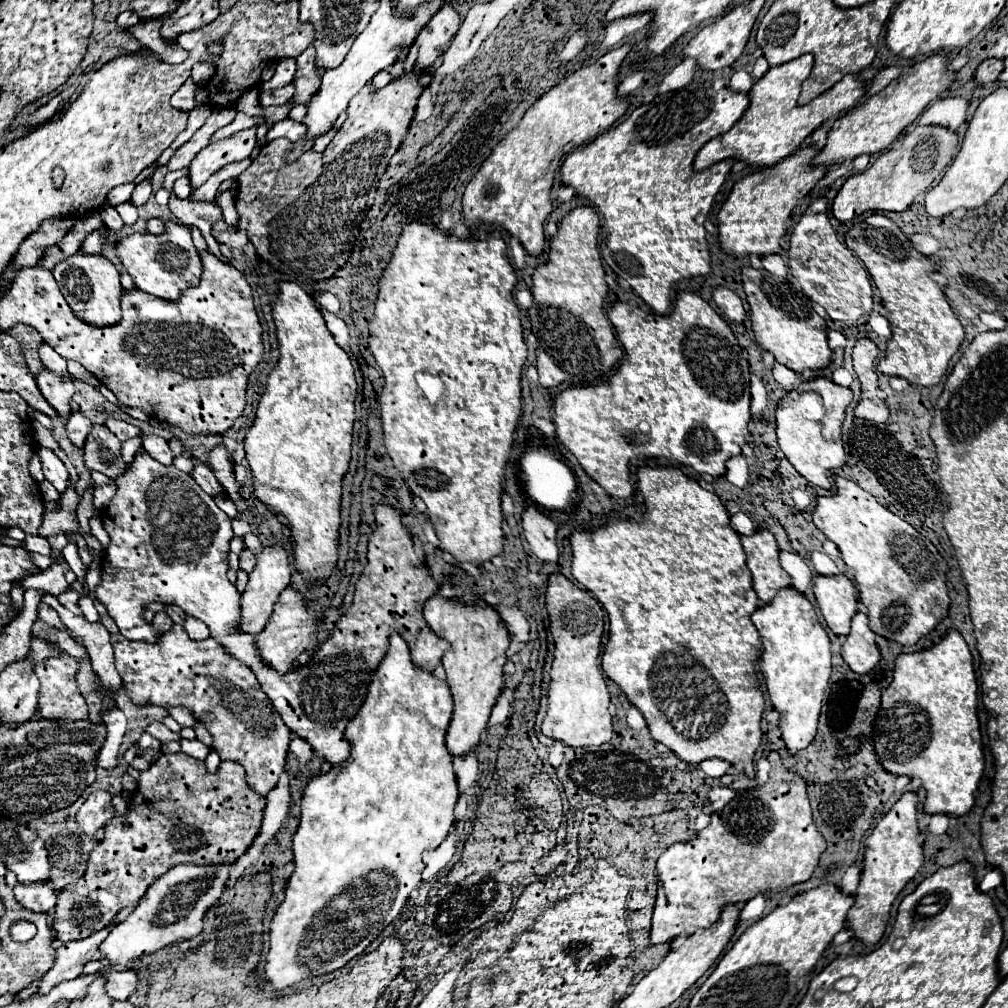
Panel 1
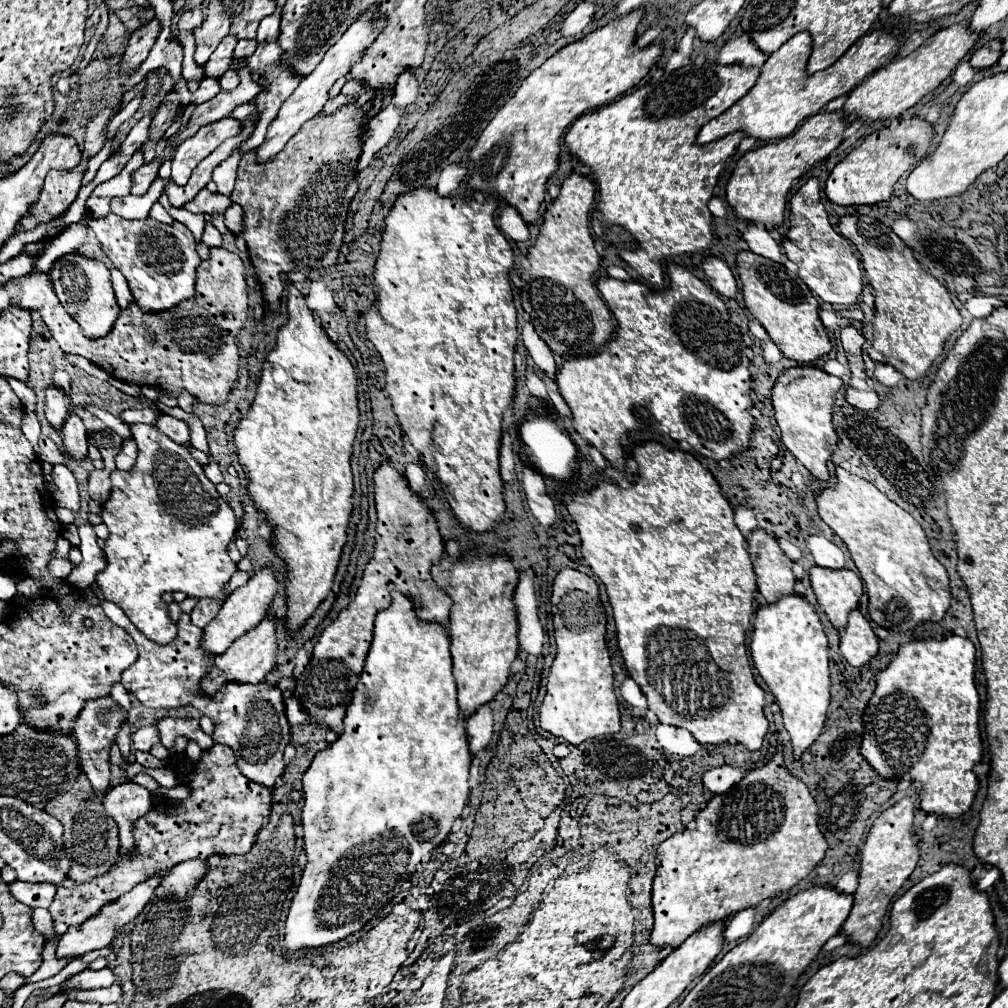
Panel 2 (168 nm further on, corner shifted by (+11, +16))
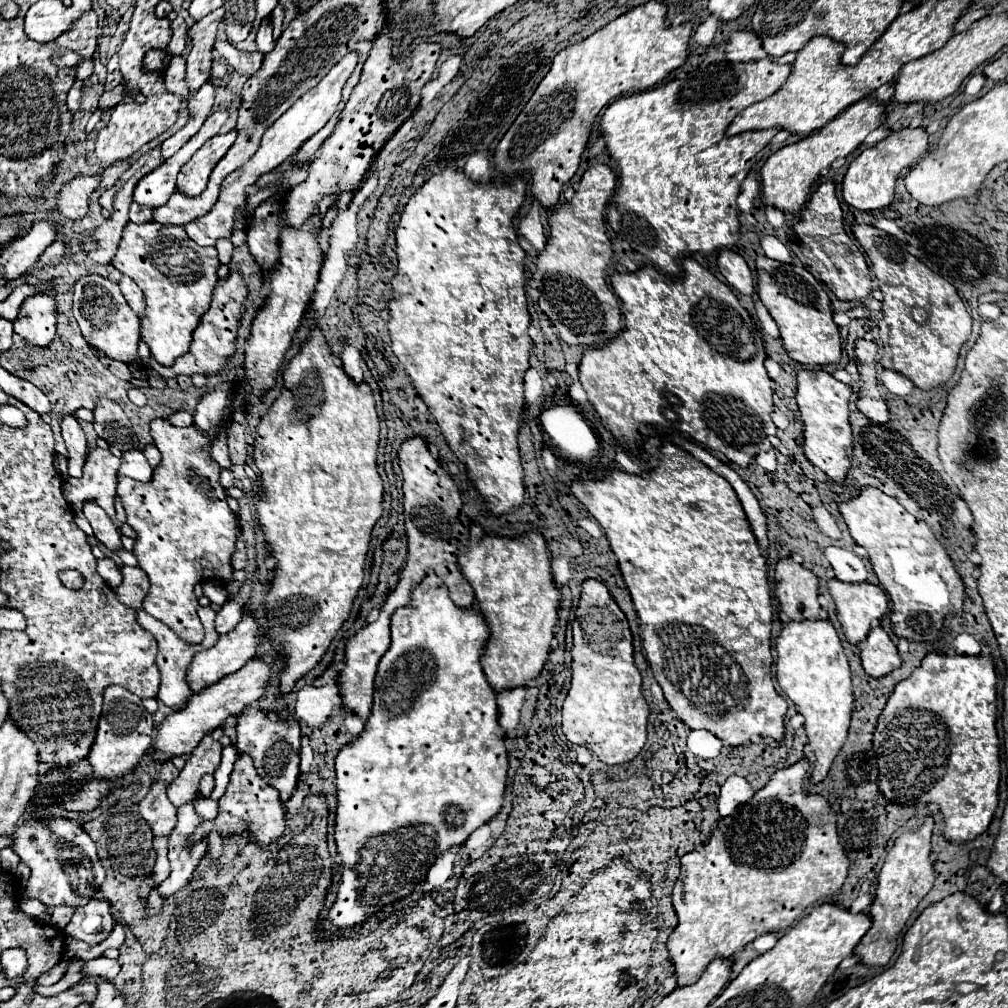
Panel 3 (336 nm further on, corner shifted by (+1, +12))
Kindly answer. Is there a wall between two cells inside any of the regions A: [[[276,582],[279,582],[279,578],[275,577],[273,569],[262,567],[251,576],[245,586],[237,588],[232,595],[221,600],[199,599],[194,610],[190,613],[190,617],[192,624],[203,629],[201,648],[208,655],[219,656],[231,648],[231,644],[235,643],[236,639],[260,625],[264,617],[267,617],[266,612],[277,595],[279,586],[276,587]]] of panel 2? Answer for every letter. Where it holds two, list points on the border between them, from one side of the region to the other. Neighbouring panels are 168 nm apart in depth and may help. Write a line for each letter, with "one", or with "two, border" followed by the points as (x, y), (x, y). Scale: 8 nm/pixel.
A: two, border (224, 598), (219, 612), (202, 628)

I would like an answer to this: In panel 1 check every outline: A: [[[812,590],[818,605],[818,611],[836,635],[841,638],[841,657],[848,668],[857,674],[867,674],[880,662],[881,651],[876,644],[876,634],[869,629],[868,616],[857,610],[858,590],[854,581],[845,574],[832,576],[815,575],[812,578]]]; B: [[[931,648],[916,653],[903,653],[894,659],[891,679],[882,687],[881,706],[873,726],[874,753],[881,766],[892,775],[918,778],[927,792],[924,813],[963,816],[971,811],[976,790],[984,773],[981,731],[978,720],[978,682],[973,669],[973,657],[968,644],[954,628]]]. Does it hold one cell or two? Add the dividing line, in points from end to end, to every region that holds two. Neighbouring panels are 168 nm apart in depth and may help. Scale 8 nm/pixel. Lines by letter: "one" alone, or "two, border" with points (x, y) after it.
A: two, border (857, 610), (851, 616), (849, 631), (842, 639)
B: one

